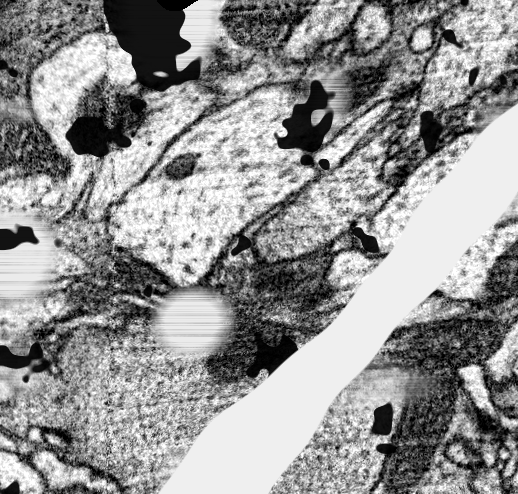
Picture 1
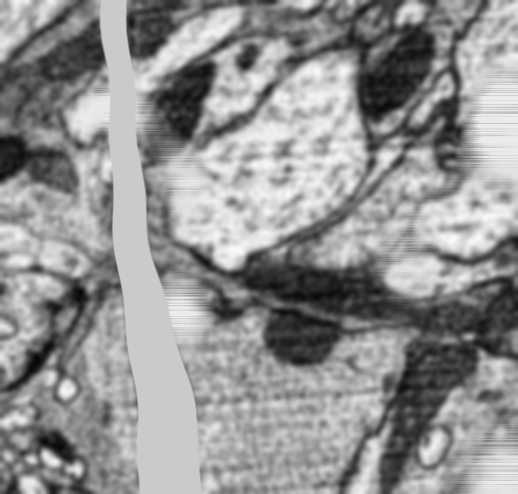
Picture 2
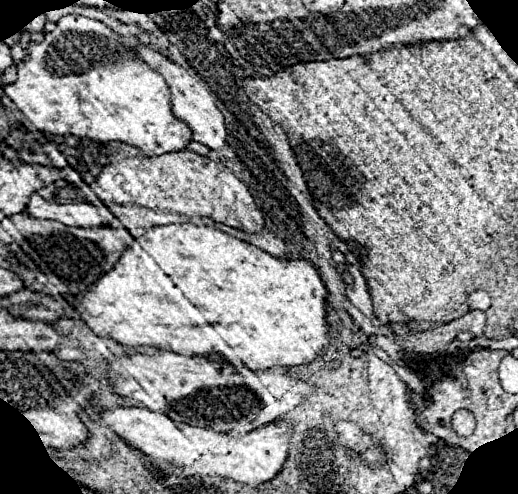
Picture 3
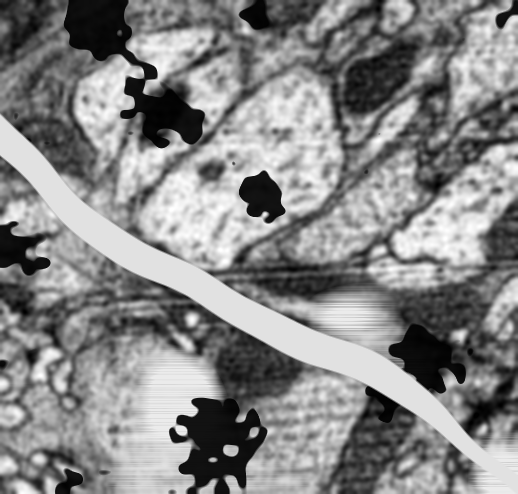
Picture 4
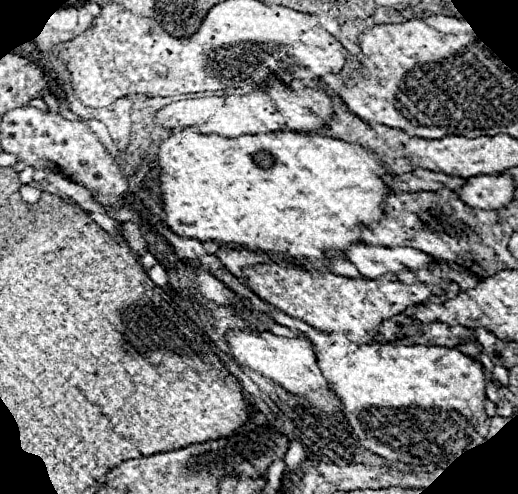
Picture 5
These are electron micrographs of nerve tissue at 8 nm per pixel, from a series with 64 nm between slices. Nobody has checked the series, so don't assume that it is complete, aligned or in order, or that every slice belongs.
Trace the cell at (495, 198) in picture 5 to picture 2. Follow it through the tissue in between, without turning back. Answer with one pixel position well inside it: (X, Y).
(412, 14)

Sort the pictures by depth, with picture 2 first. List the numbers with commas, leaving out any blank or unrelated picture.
2, 3, 4, 1, 5

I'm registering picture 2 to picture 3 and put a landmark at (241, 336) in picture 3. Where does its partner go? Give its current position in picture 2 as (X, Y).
(222, 179)

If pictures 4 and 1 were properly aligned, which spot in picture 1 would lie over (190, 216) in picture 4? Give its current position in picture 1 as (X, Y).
(163, 215)

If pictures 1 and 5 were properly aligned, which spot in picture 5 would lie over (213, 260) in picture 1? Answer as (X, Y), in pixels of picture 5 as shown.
(219, 238)

